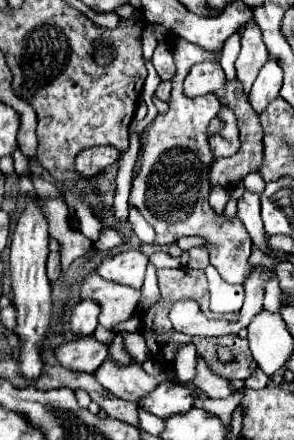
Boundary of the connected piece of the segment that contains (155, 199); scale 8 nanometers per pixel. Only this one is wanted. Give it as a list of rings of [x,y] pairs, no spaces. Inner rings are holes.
[[[181,37],[171,39],[171,51],[173,59],[177,65],[177,75],[173,79],[173,89],[171,89],[171,101],[169,101],[169,111],[165,115],[157,115],[153,121],[151,131],[147,133],[145,139],[145,153],[143,153],[143,165],[141,173],[133,181],[133,191],[129,197],[129,203],[135,205],[141,215],[147,219],[147,223],[155,229],[155,243],[165,245],[165,243],[175,243],[177,237],[183,235],[199,235],[205,239],[209,245],[209,261],[215,265],[219,275],[229,281],[229,283],[243,283],[245,275],[245,303],[241,307],[241,317],[237,321],[239,329],[243,329],[253,315],[259,311],[265,311],[263,307],[263,295],[265,295],[265,285],[271,279],[271,269],[267,267],[253,267],[247,263],[251,255],[251,237],[245,231],[243,223],[239,219],[219,219],[219,215],[211,209],[207,201],[207,173],[199,173],[195,169],[195,161],[213,161],[213,153],[209,149],[205,129],[209,121],[217,115],[221,103],[215,93],[203,95],[203,97],[185,97],[183,95],[183,79],[189,73],[189,69],[195,63],[201,61],[213,61],[217,63],[221,59],[221,53],[213,53],[207,49],[201,49],[195,43],[189,43]]]

